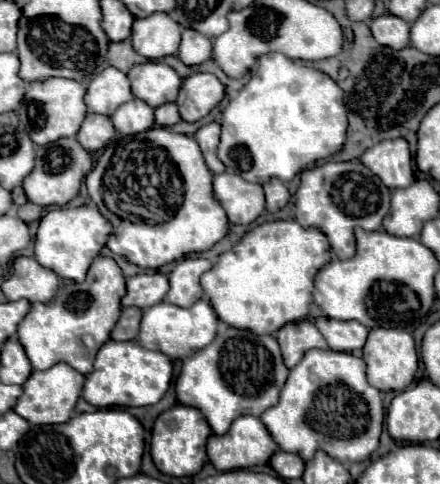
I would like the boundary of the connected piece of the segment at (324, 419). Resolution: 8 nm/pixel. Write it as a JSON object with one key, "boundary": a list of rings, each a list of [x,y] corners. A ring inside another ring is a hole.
{"boundary":[[[309,350],[289,372],[279,404],[261,414],[261,422],[281,450],[299,454],[303,460],[323,450],[343,464],[363,462],[377,450],[383,418],[383,400],[365,378],[363,358],[335,350]]]}

